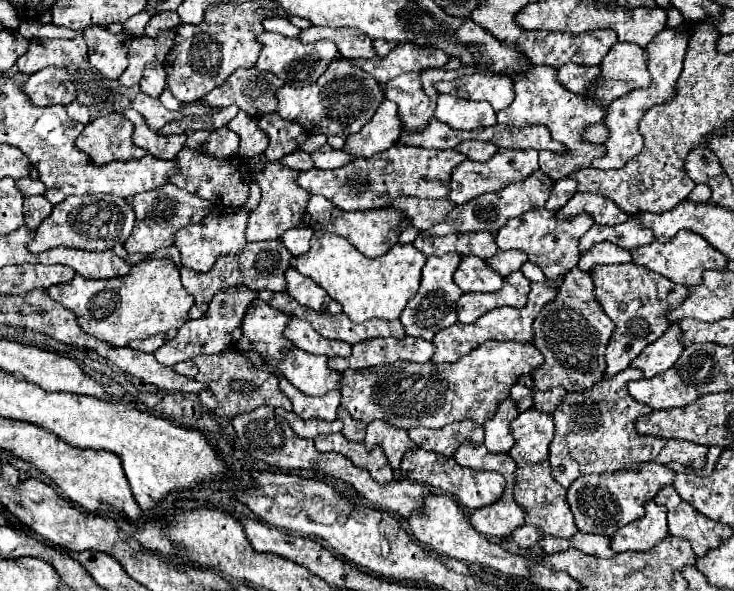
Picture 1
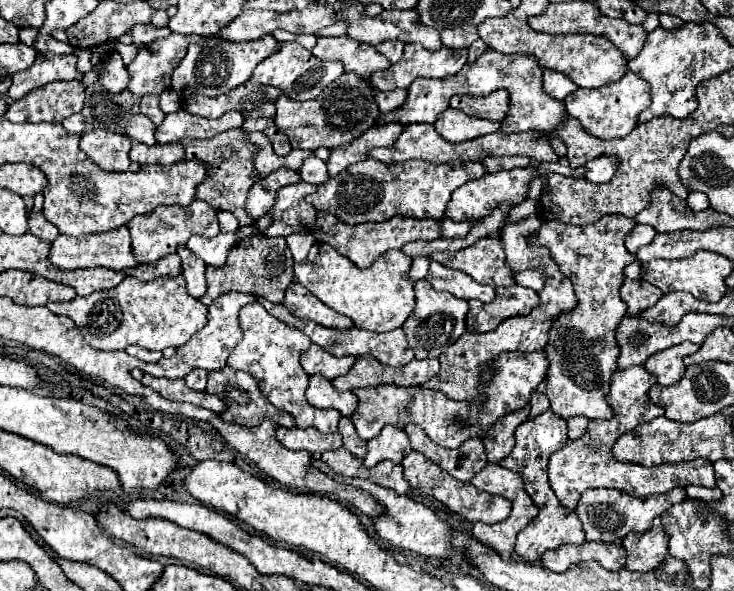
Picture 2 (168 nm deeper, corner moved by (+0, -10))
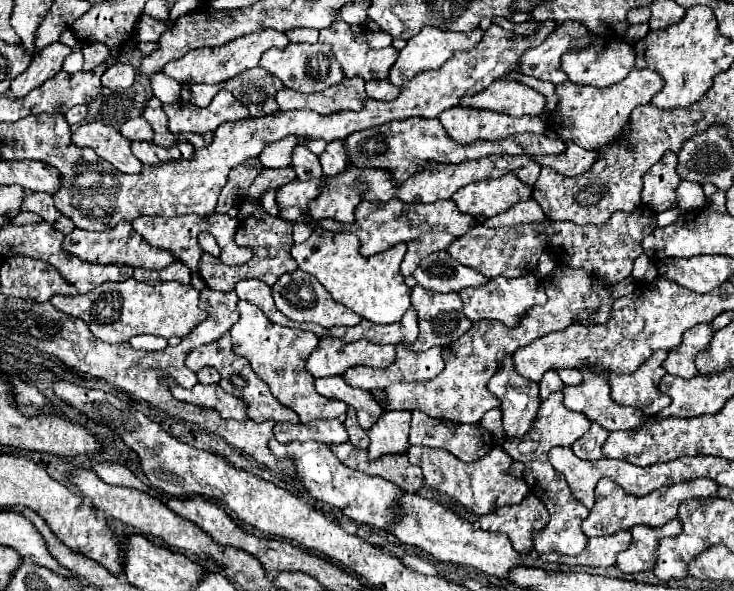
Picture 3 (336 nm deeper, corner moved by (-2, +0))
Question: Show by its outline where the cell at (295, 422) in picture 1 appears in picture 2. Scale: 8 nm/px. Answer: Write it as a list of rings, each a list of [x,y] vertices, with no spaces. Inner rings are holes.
[[[278,428],[276,440],[290,450],[306,450],[310,454],[322,454],[326,450],[338,450],[342,446],[342,436],[322,434],[316,428]]]

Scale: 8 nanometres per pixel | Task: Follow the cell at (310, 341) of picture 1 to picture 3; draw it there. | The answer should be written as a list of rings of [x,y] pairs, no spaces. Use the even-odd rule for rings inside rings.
[[[322,338],[318,342],[318,346],[314,348],[314,352],[310,354],[308,362],[306,362],[306,370],[314,376],[314,378],[328,378],[328,376],[342,376],[342,372],[346,372],[350,366],[374,366],[374,368],[384,368],[390,366],[394,362],[394,346],[392,344],[370,344],[366,340],[358,340],[358,342],[342,342],[336,338]]]

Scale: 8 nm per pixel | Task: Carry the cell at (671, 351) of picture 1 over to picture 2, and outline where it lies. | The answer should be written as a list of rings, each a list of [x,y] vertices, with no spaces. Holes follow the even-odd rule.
[[[682,342],[678,346],[672,346],[668,350],[662,350],[662,352],[656,352],[652,354],[648,360],[646,360],[646,368],[658,376],[658,384],[662,386],[672,386],[676,382],[680,382],[680,378],[684,376],[684,356],[688,354],[694,354],[696,348],[700,348],[698,344],[692,344],[692,342]]]

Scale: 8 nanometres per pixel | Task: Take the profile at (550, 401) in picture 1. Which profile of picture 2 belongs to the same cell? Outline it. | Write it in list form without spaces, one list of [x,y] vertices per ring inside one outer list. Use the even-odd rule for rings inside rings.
[[[576,416],[576,418],[570,418],[568,420],[568,436],[570,436],[570,440],[578,440],[578,438],[582,438],[584,434],[586,434],[586,430],[588,430],[588,424],[590,424],[590,420],[588,418],[580,418],[580,416]]]

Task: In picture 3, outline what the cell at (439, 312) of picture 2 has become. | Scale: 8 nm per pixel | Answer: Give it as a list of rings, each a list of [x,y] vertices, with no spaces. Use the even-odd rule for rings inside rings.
[[[416,284],[412,288],[412,306],[418,312],[418,326],[420,326],[418,340],[412,346],[414,352],[422,352],[422,350],[428,350],[432,346],[448,346],[450,342],[458,340],[472,326],[472,322],[462,312],[462,298],[458,298],[458,292],[434,294],[434,292],[426,290],[424,286]]]

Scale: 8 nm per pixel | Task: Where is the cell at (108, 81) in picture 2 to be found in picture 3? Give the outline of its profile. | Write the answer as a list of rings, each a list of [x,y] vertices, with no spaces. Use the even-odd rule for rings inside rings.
[[[114,62],[114,64],[108,66],[106,72],[102,74],[102,84],[108,86],[108,88],[112,88],[112,90],[130,88],[132,82],[134,82],[134,76],[136,76],[136,70],[134,70],[130,64]]]

